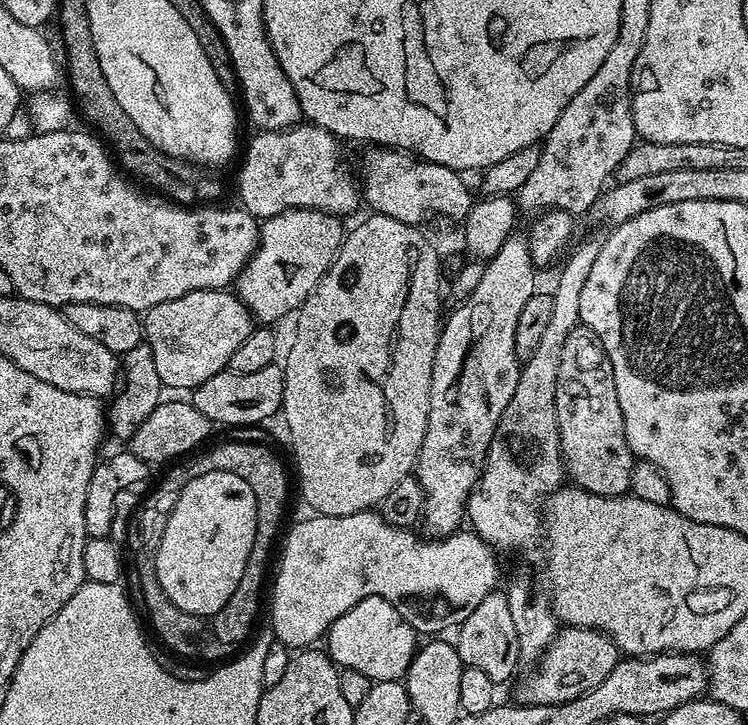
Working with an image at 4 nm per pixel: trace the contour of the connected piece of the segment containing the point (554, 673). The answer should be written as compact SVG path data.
M564 626L557 631L550 646L536 661L529 676L519 677L520 685L516 692L521 704L561 704L570 702L598 686L614 670L614 666L622 658L622 653L614 641L603 632L595 632L592 628L574 628Z

